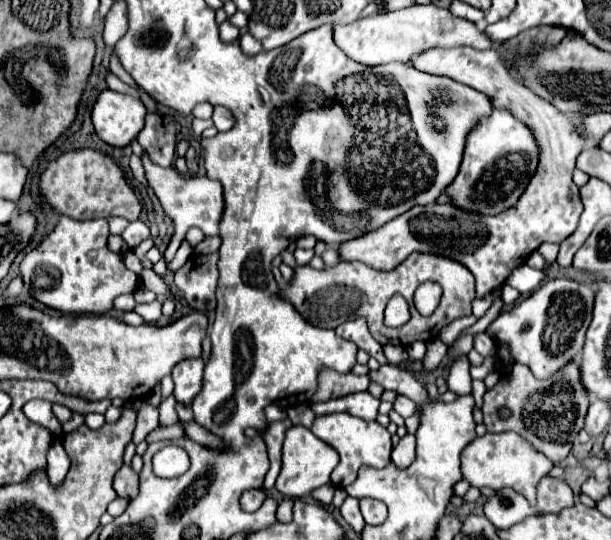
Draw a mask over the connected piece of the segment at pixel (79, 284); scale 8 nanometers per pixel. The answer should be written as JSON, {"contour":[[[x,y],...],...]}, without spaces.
{"contour":[[[60,217],[56,227],[26,253],[20,265],[30,293],[50,309],[74,315],[102,315],[112,309],[114,299],[122,293],[134,293],[138,275],[128,271],[122,255],[108,249],[108,221],[76,221]]]}

